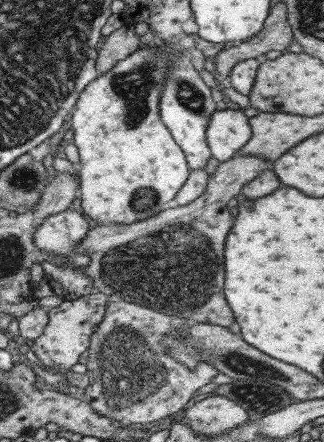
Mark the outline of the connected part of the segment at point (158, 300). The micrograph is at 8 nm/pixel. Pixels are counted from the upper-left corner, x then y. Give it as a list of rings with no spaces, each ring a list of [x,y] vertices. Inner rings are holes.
[[[236,154],[229,161],[219,163],[209,174],[201,196],[184,206],[167,205],[160,212],[130,224],[97,224],[88,229],[85,237],[75,246],[75,252],[88,256],[89,263],[83,272],[93,280],[94,291],[105,294],[110,300],[134,303],[168,316],[186,318],[192,323],[228,328],[234,318],[222,296],[222,246],[233,217],[225,204],[240,193],[243,185],[266,169],[272,169],[266,158]]]

